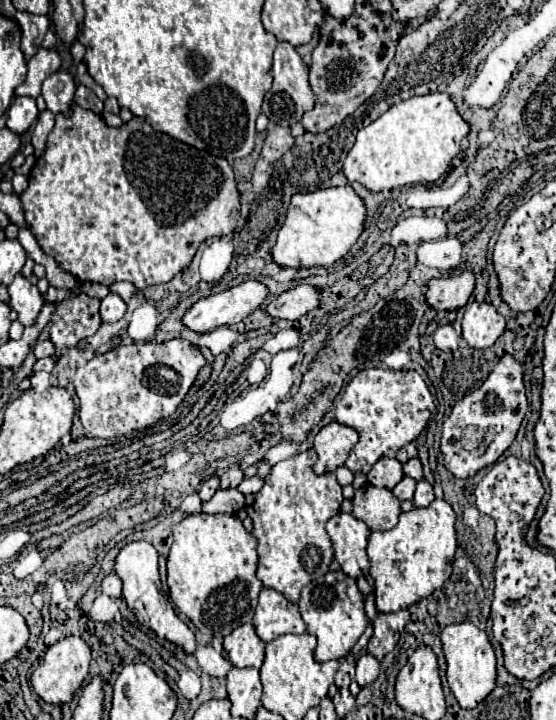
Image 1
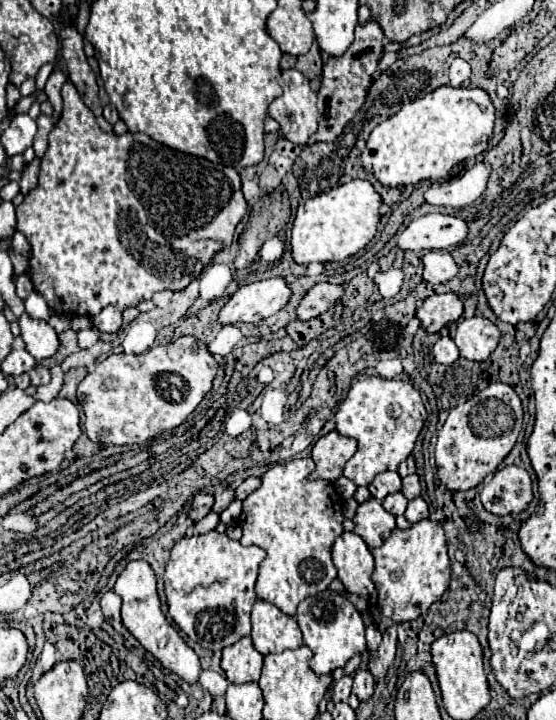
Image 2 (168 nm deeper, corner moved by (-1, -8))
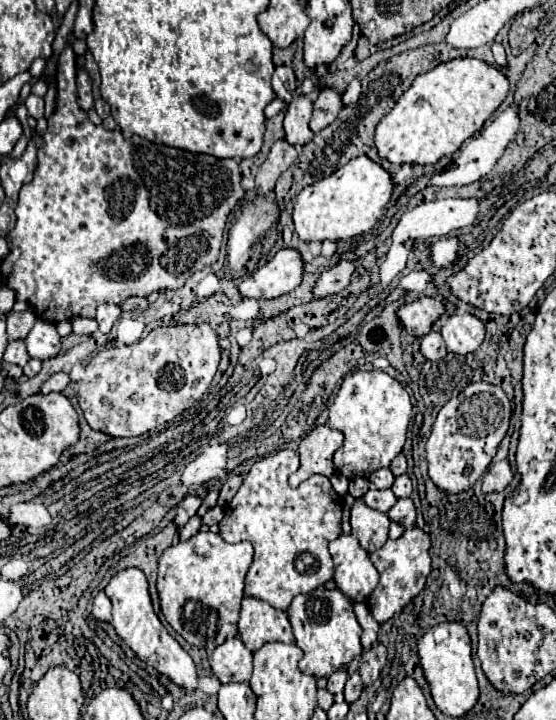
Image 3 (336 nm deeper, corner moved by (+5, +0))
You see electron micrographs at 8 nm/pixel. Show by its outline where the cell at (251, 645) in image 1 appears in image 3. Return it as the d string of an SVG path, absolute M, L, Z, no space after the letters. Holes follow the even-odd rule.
M239 636L225 640L209 656L211 670L219 678L221 684L249 682L251 670L253 670L251 660L253 660L253 654L245 648L245 644L241 642Z

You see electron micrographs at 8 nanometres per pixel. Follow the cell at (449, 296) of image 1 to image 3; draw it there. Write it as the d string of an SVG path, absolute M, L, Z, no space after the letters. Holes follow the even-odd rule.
M423 296L423 298L417 298L417 300L411 302L411 304L401 306L401 308L397 310L397 318L401 320L403 328L405 328L409 334L421 338L421 336L425 336L425 334L431 330L433 322L435 322L443 312L445 312L443 302L439 302L439 300L435 300L435 298Z

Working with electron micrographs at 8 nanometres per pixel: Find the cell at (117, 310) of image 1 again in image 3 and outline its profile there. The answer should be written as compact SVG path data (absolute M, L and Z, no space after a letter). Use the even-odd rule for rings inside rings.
M101 304L97 308L97 316L95 316L95 320L99 322L99 330L103 334L109 334L111 326L115 324L115 320L119 316L121 316L121 308L119 306L115 306L115 304Z

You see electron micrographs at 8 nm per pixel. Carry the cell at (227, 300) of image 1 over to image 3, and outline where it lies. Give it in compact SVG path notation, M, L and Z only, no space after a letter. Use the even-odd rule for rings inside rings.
M281 248L255 274L239 284L243 298L277 298L295 290L303 280L303 258L295 248Z

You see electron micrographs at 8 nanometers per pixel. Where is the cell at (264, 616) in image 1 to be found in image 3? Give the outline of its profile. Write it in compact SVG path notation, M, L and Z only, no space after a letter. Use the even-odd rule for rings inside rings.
M243 598L239 638L251 652L257 652L265 642L291 644L293 630L283 610L277 610L257 598Z

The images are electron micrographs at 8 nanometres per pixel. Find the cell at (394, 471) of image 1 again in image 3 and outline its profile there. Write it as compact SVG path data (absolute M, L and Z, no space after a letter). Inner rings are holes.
M381 468L381 470L375 470L371 476L369 476L369 488L377 488L377 490L383 490L383 488L391 488L395 476L391 474L389 468Z

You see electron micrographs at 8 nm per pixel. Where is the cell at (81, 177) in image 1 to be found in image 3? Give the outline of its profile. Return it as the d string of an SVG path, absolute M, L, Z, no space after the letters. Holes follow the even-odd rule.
M71 34L67 48L57 60L55 114L49 118L45 144L37 152L39 164L35 176L19 190L15 208L17 222L7 234L9 254L1 262L3 284L15 290L17 300L29 302L37 318L51 324L73 320L77 316L95 318L99 304L121 304L129 296L147 298L151 292L181 288L195 272L217 262L227 216L245 194L241 188L239 162L233 158L221 160L207 154L191 154L153 144L139 136L125 140L121 130L95 126L77 104L77 66L75 52L71 50L73 40L75 36ZM121 254L147 254L145 260L149 260L149 266L143 262L141 268L137 264L135 270L123 272Z

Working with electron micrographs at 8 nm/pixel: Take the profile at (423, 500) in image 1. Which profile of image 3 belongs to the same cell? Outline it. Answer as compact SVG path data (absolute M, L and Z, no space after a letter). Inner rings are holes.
M401 498L401 500L397 500L397 504L387 512L387 516L389 516L391 522L397 522L397 524L401 524L403 528L407 528L407 526L415 524L417 512L415 512L415 506L413 506L411 498Z

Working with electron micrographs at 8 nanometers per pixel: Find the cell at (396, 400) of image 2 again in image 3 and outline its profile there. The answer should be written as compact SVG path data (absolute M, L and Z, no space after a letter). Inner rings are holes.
M357 370L343 378L343 384L329 408L327 426L343 432L345 442L335 452L335 472L353 480L369 478L379 468L387 468L401 454L411 418L411 398L405 388L385 372Z

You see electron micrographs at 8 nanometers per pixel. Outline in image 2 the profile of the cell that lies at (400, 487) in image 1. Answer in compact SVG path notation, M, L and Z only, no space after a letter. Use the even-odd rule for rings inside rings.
M401 492L389 494L389 496L383 500L383 508L385 508L387 512L391 512L393 516L403 514L403 512L407 510L407 504L409 504L409 500L407 500L407 498L405 498Z

